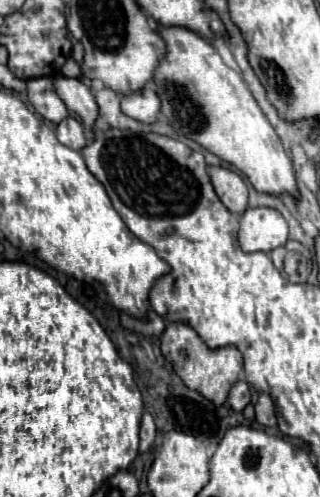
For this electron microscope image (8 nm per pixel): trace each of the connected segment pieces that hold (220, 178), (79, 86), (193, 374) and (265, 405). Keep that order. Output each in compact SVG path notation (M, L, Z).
M210 167L208 173L220 201L230 209L230 213L242 215L248 207L248 187L244 179L224 167Z
M54 75L52 83L54 83L58 97L64 101L64 105L76 115L80 115L84 121L84 127L90 129L98 115L98 107L92 97L92 91L80 79L74 79L74 77Z
M168 323L162 333L160 349L166 359L172 359L174 369L176 369L178 377L184 381L184 385L192 391L202 393L214 405L222 405L226 401L228 389L236 383L238 373L242 369L242 355L236 347L228 345L228 347L220 347L220 349L210 349L200 341L196 331L192 327L188 327L186 323Z
M260 393L256 405L256 421L260 425L266 425L266 427L276 427L276 411L274 411L274 403L272 399L266 395L266 393Z

